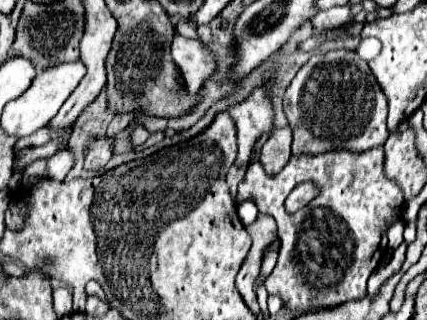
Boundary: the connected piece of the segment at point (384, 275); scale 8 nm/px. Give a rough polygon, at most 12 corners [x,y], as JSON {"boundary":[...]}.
{"boundary":[[406,242],[394,250],[388,264],[368,278],[368,298],[378,296],[390,276],[400,272]]}

